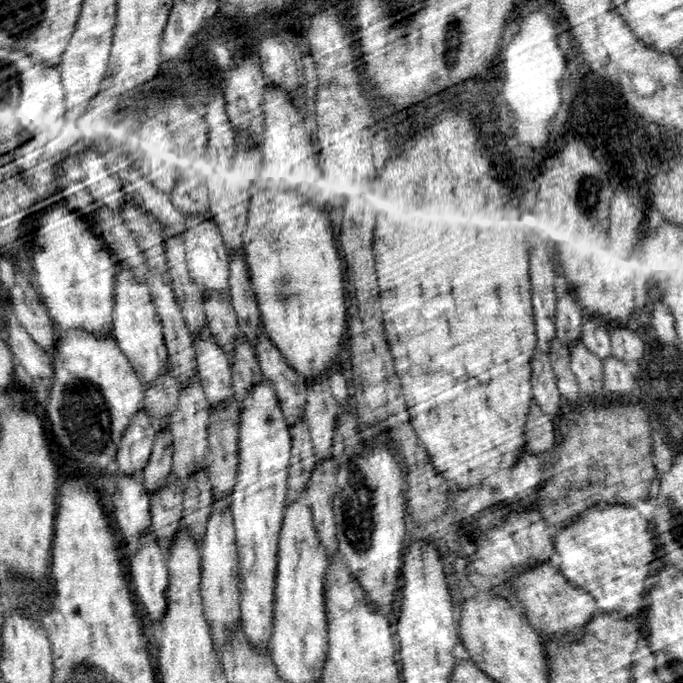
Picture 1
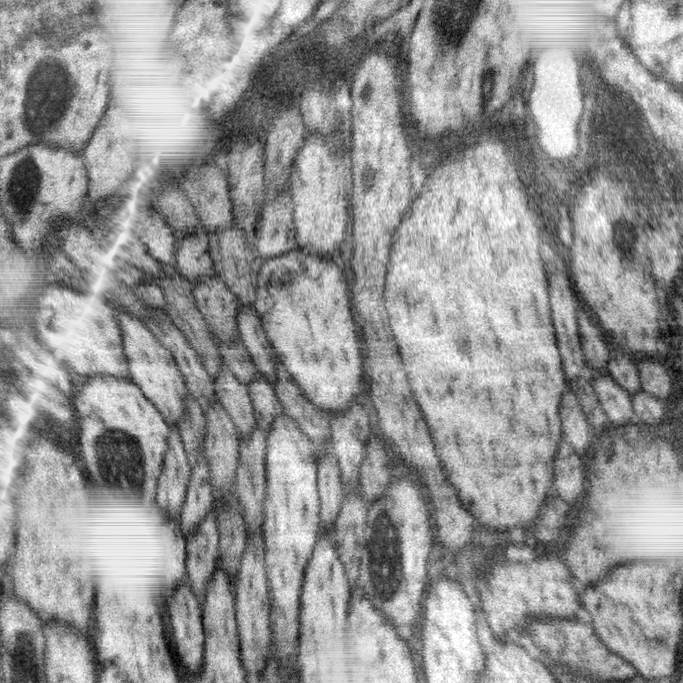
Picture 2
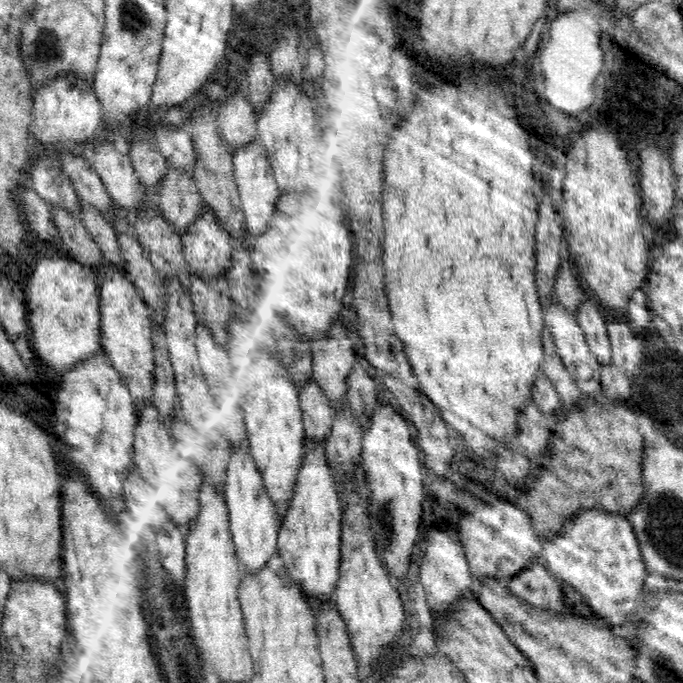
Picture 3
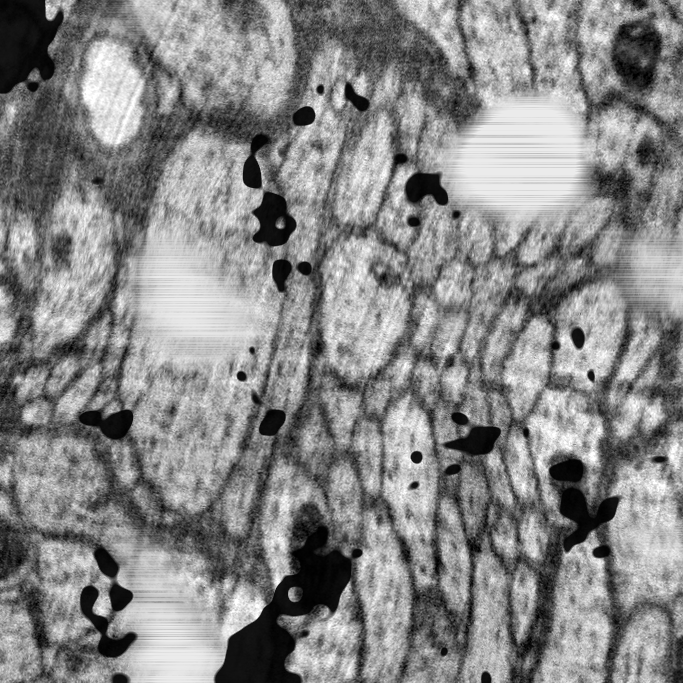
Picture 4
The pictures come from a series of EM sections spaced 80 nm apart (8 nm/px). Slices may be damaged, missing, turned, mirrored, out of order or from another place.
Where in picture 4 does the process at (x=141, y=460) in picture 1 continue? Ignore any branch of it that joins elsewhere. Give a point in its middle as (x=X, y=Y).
(x=518, y=466)

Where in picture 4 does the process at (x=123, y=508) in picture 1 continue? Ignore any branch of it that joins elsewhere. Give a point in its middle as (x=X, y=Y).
(x=532, y=536)

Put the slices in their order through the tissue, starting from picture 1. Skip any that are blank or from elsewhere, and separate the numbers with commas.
1, 2, 4, 3

